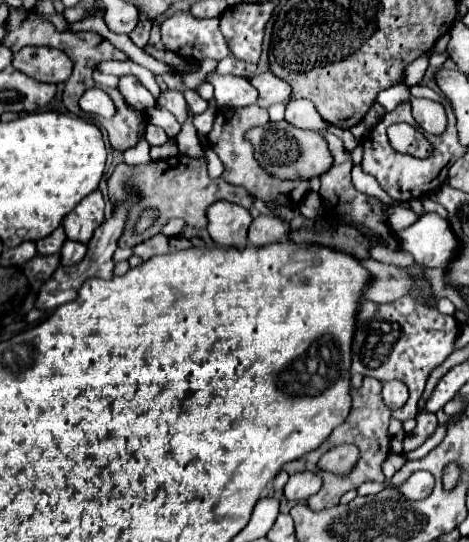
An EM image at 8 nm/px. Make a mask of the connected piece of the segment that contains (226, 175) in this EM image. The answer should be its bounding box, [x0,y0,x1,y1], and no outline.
[207,105,309,207]

